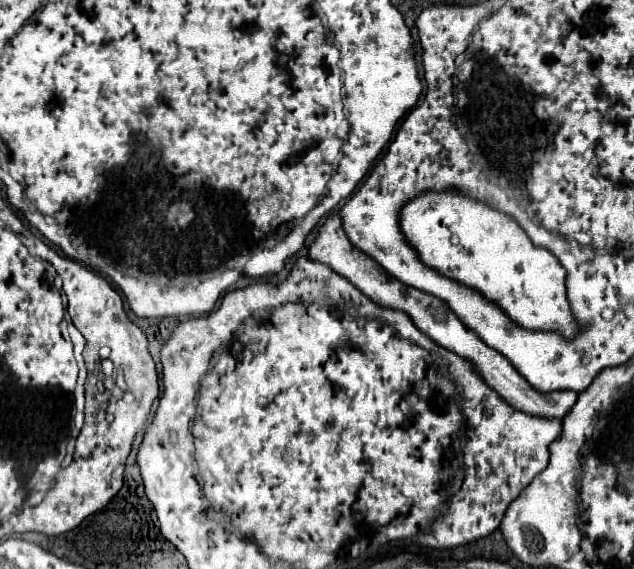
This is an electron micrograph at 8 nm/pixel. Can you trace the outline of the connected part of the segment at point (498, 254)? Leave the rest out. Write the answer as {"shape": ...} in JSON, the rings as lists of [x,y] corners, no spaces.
{"shape":[[[449,189],[443,193],[437,191],[421,193],[417,199],[409,199],[409,203],[401,207],[399,211],[401,233],[405,233],[405,241],[417,251],[421,263],[427,263],[427,267],[437,269],[445,277],[481,293],[487,301],[503,309],[503,313],[521,329],[555,331],[563,339],[573,339],[579,333],[579,323],[569,307],[567,287],[565,287],[567,271],[563,269],[559,259],[551,251],[533,245],[531,239],[525,235],[525,231],[515,223],[515,219],[489,207],[487,203],[485,205],[479,203],[481,201],[467,197],[457,189]]]}

